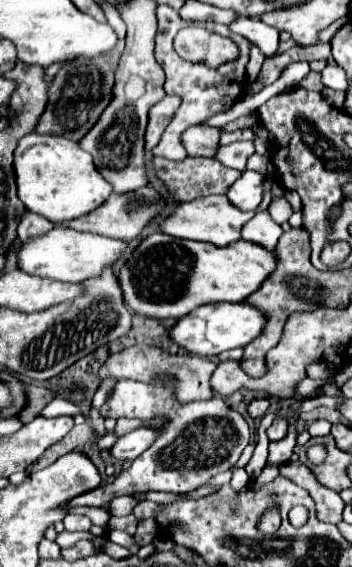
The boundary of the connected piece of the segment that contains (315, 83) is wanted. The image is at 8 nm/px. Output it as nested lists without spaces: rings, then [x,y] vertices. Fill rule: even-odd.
[[[310,71],[306,78],[302,79],[299,84],[300,87],[306,88],[310,91],[321,92],[324,85],[321,82],[321,76],[319,73]]]

